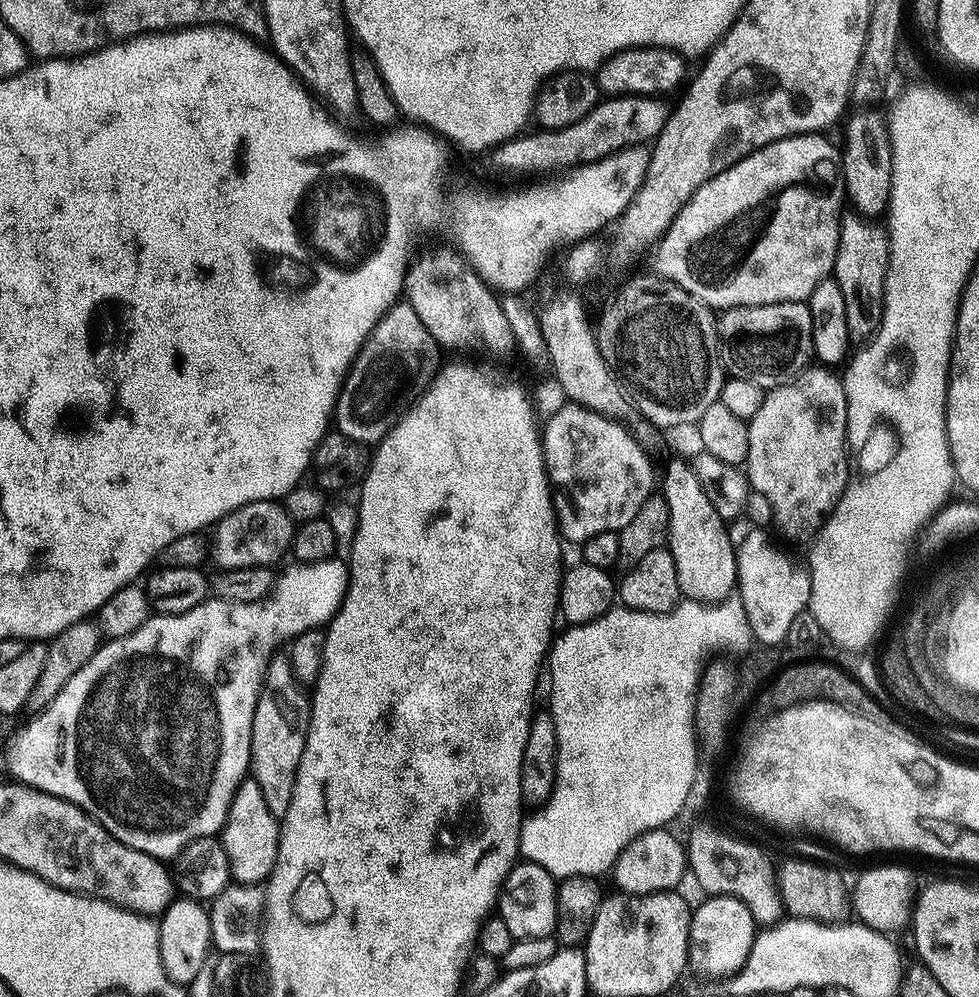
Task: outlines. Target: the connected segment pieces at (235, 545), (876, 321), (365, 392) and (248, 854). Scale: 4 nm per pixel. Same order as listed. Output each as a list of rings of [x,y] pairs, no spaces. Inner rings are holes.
[[[259,500],[258,502],[248,503],[238,510],[232,511],[217,523],[212,530],[210,541],[208,544],[209,555],[221,571],[230,569],[246,569],[254,565],[262,565],[264,567],[273,567],[275,563],[285,554],[289,553],[292,545],[292,538],[296,526],[292,519],[286,514],[284,507],[277,501]]]
[[[848,210],[840,218],[840,237],[836,251],[834,279],[846,302],[846,326],[856,342],[867,341],[878,330],[884,313],[884,283],[888,269],[888,234],[869,217]]]
[[[397,302],[390,305],[372,327],[371,334],[366,338],[360,353],[352,360],[348,375],[344,377],[343,384],[356,384],[356,400],[360,400],[360,404],[372,404],[372,408],[368,408],[368,416],[376,412],[376,416],[384,420],[384,429],[388,432],[398,419],[396,400],[407,405],[410,398],[423,392],[441,363],[442,348],[434,337],[430,337],[428,348],[424,348],[426,330],[410,304]],[[349,376],[356,376],[356,380],[351,380]]]
[[[246,778],[240,783],[230,802],[228,821],[222,829],[222,843],[226,850],[226,858],[230,858],[233,881],[237,884],[263,885],[274,870],[279,841],[280,820],[274,814],[270,814],[270,806],[266,806],[262,786],[256,780]]]

